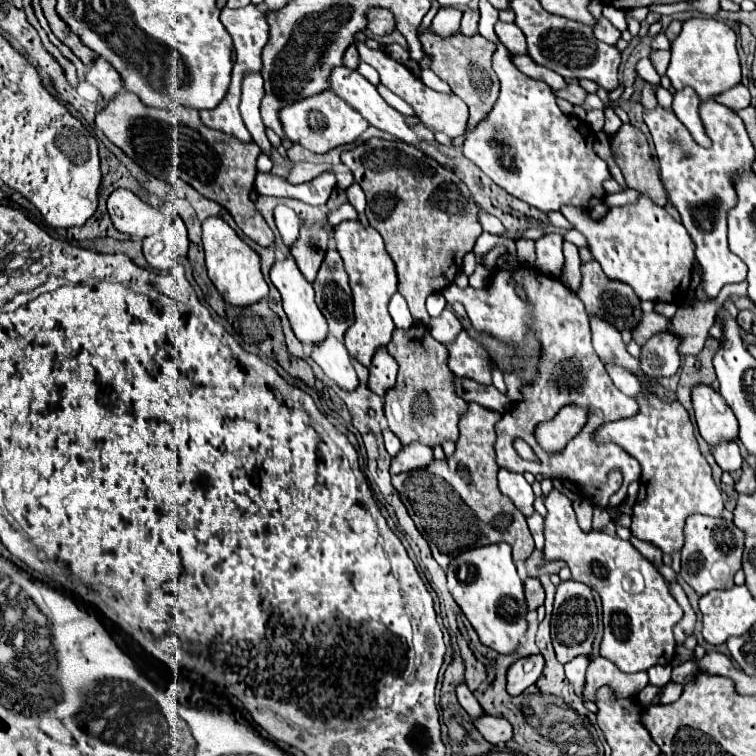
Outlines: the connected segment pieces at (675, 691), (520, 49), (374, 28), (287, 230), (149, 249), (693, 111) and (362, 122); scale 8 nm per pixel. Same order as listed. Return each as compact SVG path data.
M670 683L668 687L662 687L662 693L660 693L660 703L662 705L668 705L668 703L674 703L678 701L682 695L682 685L676 685L676 683Z
M496 21L496 35L498 39L508 47L512 49L512 53L526 53L526 39L524 39L524 33L514 25L514 23L502 23L502 21Z
M372 9L368 13L368 29L374 35L390 35L396 29L396 19L388 9Z
M278 205L274 209L274 221L276 221L276 227L284 239L286 245L292 245L292 241L296 241L296 233L300 229L300 219L298 215L286 207L286 205Z
M180 217L174 223L164 227L156 237L144 239L144 257L148 265L156 271L172 269L188 253L188 235L186 225Z
M684 87L682 91L674 93L672 109L674 109L676 117L686 125L686 129L692 133L692 137L698 145L708 147L708 145L712 145L712 141L708 141L708 135L704 133L704 129L700 125L698 107L700 107L700 97L692 87Z
M330 91L286 105L280 109L278 117L286 137L292 143L298 143L314 153L328 153L334 147L354 143L368 129L368 121L354 107L350 107L336 93L330 93Z

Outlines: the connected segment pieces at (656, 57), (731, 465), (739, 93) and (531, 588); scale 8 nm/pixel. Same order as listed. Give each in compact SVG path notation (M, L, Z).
M652 51L650 53L650 61L652 61L654 69L658 71L658 75L662 77L666 73L666 67L668 67L668 61L670 61L670 53L668 51Z
M722 441L718 445L712 445L710 453L722 471L732 473L742 467L742 455L740 455L740 449L734 441Z
M736 85L734 89L728 89L720 95L716 95L714 101L720 105L726 105L726 107L732 107L732 109L744 109L750 105L750 91L744 85Z
M528 577L524 581L524 593L526 593L526 603L528 603L528 609L530 611L534 611L540 605L544 605L544 587L540 585L538 579Z

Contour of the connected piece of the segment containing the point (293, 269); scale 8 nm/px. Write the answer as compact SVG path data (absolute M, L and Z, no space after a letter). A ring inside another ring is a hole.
M288 257L286 261L276 261L270 269L270 281L274 283L274 287L280 291L282 295L282 307L284 307L284 313L292 325L292 331L294 335L306 343L306 345L314 345L316 341L324 339L328 335L328 325L326 325L326 319L324 315L320 313L316 301L314 301L314 289L312 285L304 279L304 275L300 273L296 261L292 257Z

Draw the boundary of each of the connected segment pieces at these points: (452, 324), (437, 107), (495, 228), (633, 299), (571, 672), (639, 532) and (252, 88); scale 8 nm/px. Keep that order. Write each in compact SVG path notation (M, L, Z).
M444 309L440 313L440 317L430 319L428 329L430 329L430 335L436 341L440 341L440 343L452 343L456 339L456 333L460 333L462 325L460 325L460 321L458 321L458 317L454 315L452 309Z
M356 41L356 49L360 53L360 59L370 63L378 73L380 73L380 81L382 85L386 85L390 91L394 91L398 97L402 97L406 103L412 105L412 109L416 111L418 119L432 131L442 131L448 137L460 137L466 131L466 123L468 123L468 107L464 105L464 101L460 97L456 97L454 93L444 95L438 91L428 89L406 65L394 61L386 51L382 49L370 49L364 41Z
M480 209L480 223L482 223L484 231L488 231L488 233L494 233L494 235L500 235L506 231L505 227L500 225L500 221L496 221L496 217L488 215L484 209Z
M598 261L582 263L582 287L578 297L584 301L588 313L612 321L620 331L632 329L640 321L642 311L636 293L620 281L608 281Z
M576 657L564 665L565 675L568 675L568 681L572 681L578 697L580 697L580 689L584 689L584 673L588 663L590 663L588 657Z
M646 387L644 397L636 397L640 413L604 425L596 439L612 441L624 447L642 465L640 493L632 515L632 535L640 541L656 545L662 553L674 553L684 543L684 521L692 513L718 515L724 509L722 493L712 479L712 469L698 449L694 427L686 409L674 401L664 403Z
M246 71L242 79L242 101L240 101L240 113L244 119L246 129L250 131L254 143L262 147L262 151L268 155L272 145L266 137L266 127L260 117L260 101L264 97L264 83L262 75L258 71Z

